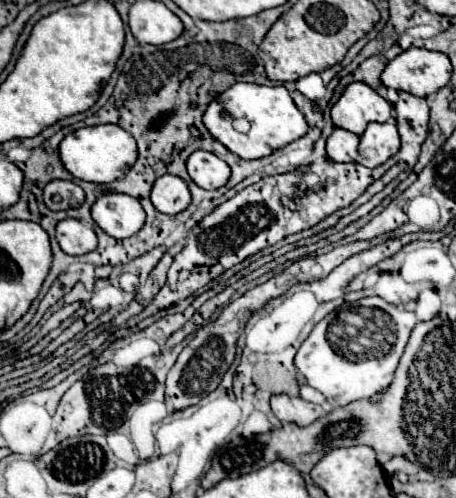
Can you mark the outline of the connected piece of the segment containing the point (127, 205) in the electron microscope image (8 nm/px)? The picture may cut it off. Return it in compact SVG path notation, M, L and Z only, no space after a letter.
M119 192L99 196L91 208L91 216L99 228L113 238L129 238L137 234L145 222L145 212L137 198Z

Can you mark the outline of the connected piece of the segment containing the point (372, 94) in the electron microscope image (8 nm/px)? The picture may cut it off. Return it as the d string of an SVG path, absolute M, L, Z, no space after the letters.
M351 82L341 98L331 108L331 118L337 128L363 134L369 122L391 120L391 102L381 98L373 88L363 82Z

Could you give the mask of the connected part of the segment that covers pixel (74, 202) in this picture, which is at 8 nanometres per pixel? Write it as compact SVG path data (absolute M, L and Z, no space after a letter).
M51 180L43 188L43 202L51 210L67 210L75 208L85 200L85 192L81 186L69 180Z

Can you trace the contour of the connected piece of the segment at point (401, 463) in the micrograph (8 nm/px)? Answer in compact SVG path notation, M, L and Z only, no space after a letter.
M395 456L395 458L389 460L383 468L385 468L387 474L395 474L395 472L405 472L405 474L409 474L409 476L417 474L417 466L415 466L411 460L407 460L405 456Z

